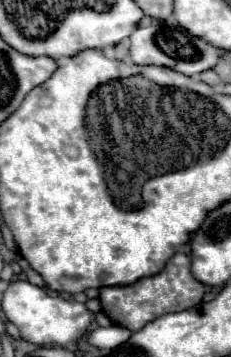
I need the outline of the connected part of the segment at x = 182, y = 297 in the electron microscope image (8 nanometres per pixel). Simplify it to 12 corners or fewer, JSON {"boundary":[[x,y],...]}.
{"boundary":[[176,253],[158,275],[102,287],[114,325],[140,331],[206,293]]}

